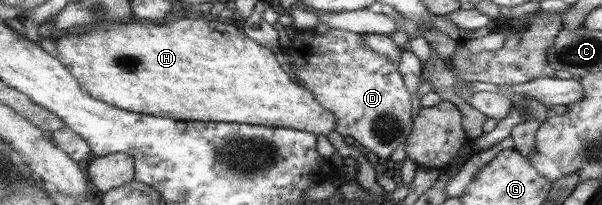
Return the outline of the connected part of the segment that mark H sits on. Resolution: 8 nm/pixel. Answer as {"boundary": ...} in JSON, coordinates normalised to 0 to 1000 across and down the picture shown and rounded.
{"boundary":[[[331,78],[272,107],[224,98],[141,146],[145,156],[138,166],[105,176],[91,205],[98,293],[154,478],[193,527],[301,590],[410,595],[414,610],[488,620],[490,634],[517,639],[540,668],[560,634],[556,566],[528,498],[520,449],[503,429],[467,332],[453,244],[410,180],[409,156],[387,112],[374,117],[367,93],[347,107]]]}

